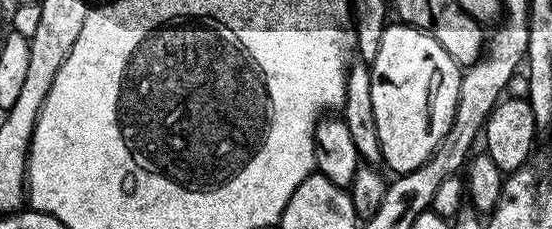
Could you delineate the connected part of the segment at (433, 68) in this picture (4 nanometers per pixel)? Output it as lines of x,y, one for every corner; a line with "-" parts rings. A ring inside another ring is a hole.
398,21
385,29
381,37
381,49
377,49
377,57
369,66
373,81
373,113
377,116
377,137
381,137
383,163
391,166
395,173
417,169
439,148
441,137
445,137
453,121
461,68
427,32

